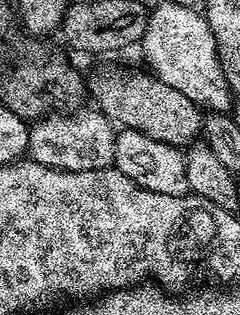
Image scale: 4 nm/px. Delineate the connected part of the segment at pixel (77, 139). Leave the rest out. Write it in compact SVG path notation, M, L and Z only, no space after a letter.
M81 108L73 115L54 113L37 120L28 132L29 158L39 165L66 171L109 168L115 157L116 131L113 122L99 110L88 108Z

